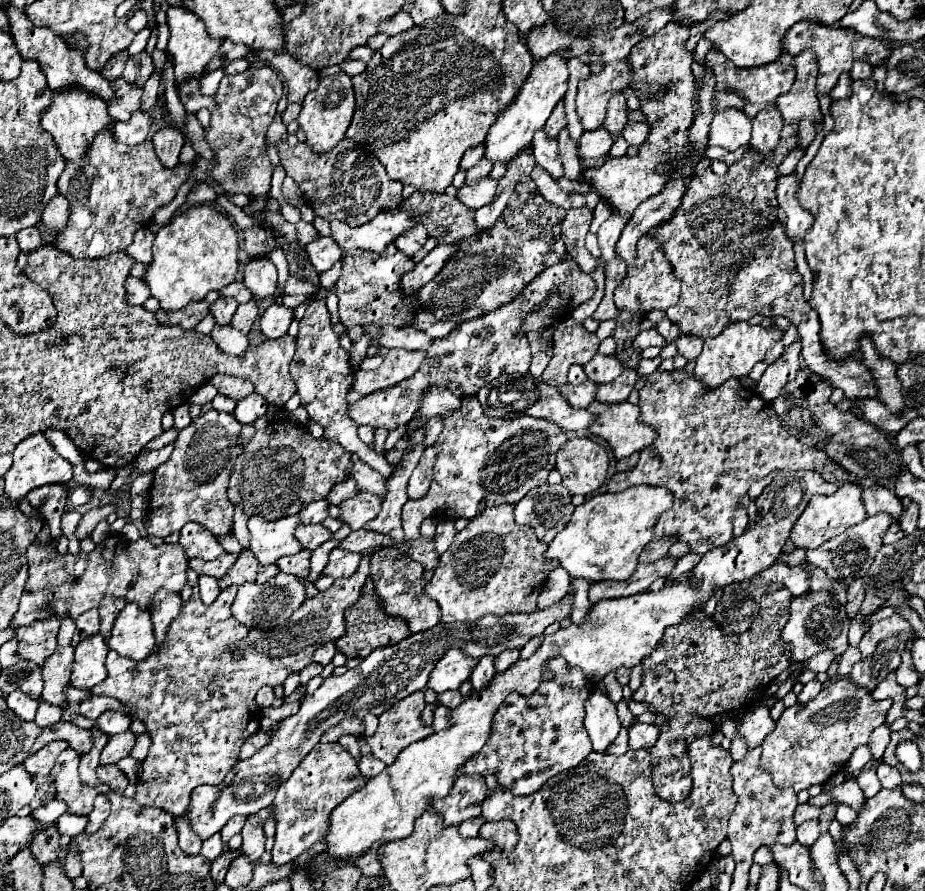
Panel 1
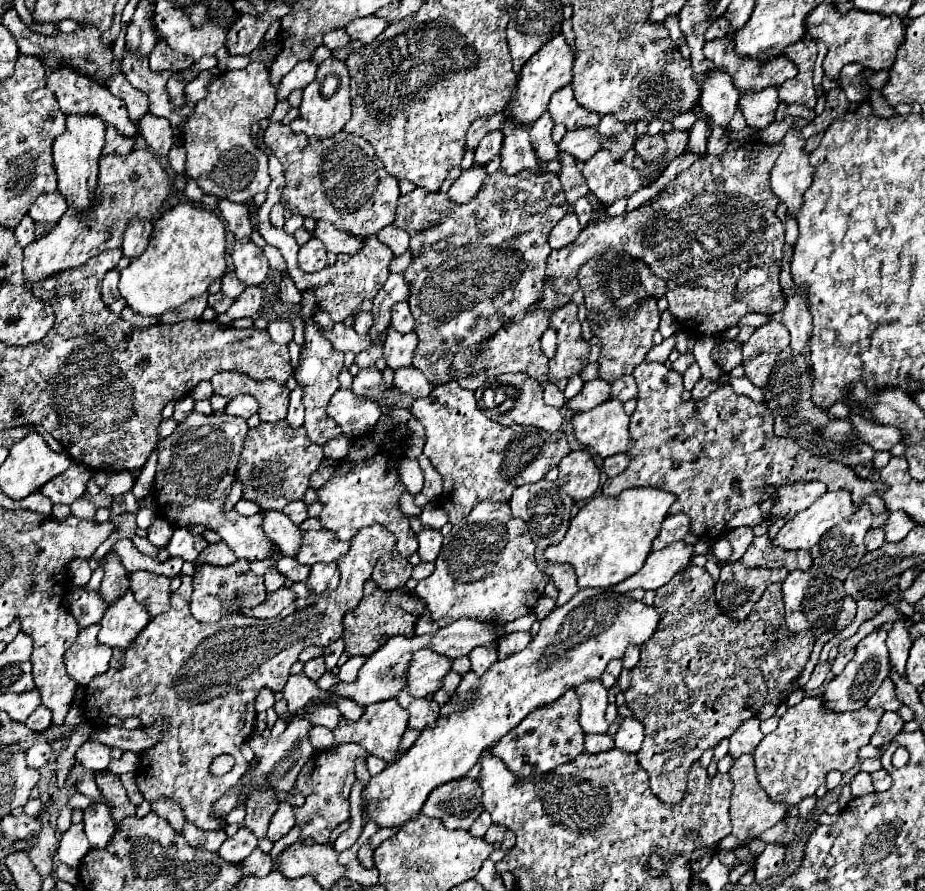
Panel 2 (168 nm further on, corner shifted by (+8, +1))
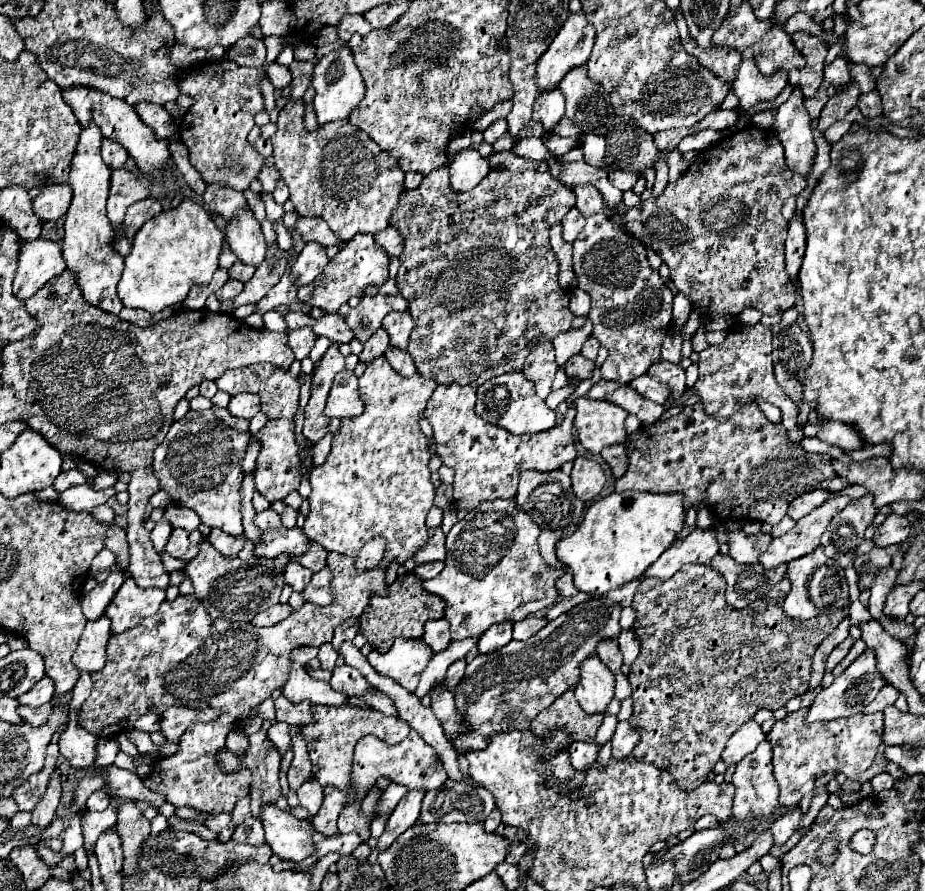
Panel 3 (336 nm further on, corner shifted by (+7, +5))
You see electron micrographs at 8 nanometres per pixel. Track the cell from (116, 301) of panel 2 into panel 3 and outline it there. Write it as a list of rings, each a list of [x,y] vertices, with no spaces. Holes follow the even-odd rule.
[[[84,126],[80,134],[78,148],[72,158],[70,178],[68,184],[74,190],[72,204],[66,212],[66,224],[64,224],[64,260],[70,268],[70,272],[76,278],[76,284],[84,296],[84,300],[92,306],[102,308],[110,314],[120,314],[122,300],[116,294],[116,284],[122,274],[124,258],[114,250],[114,228],[110,226],[110,220],[106,216],[106,198],[110,194],[110,174],[112,170],[102,162],[100,158],[100,142],[102,134],[98,126]]]

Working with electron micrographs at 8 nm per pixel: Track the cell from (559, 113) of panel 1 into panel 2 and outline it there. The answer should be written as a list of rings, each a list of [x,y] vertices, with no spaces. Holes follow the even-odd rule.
[[[563,86],[551,96],[551,102],[547,106],[547,112],[551,114],[555,124],[565,124],[567,130],[575,130],[581,126],[597,126],[599,124],[599,114],[583,110],[575,98],[571,86]]]

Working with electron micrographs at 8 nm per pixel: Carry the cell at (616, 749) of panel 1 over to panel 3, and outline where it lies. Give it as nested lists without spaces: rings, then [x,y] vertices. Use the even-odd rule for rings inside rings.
[[[572,742],[570,748],[570,762],[578,772],[586,772],[598,756],[598,748],[594,742]]]

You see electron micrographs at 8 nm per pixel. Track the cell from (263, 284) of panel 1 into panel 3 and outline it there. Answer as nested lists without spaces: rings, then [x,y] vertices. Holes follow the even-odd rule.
[[[238,210],[234,218],[226,222],[226,240],[230,250],[250,266],[258,266],[266,254],[264,234],[252,210]]]

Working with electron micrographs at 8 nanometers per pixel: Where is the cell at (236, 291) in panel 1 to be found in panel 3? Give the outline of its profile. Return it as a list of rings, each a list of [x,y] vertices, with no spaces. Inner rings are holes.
[[[234,262],[234,266],[230,268],[230,278],[236,278],[240,282],[248,282],[248,278],[254,274],[256,268],[246,266],[244,262]]]

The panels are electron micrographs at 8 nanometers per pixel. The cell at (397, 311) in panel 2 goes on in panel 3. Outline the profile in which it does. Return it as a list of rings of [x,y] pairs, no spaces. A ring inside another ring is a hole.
[[[396,294],[396,296],[362,296],[360,304],[356,308],[350,308],[348,314],[344,314],[346,324],[350,326],[350,330],[354,330],[354,336],[364,344],[382,324],[382,318],[390,312],[390,310],[398,310],[398,312],[406,312],[406,300]]]

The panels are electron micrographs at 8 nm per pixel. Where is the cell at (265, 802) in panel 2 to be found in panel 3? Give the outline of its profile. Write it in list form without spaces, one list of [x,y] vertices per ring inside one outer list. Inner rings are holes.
[[[264,730],[248,738],[244,766],[248,766],[252,772],[252,816],[260,816],[260,806],[266,802],[276,802],[282,794],[278,782],[280,754],[276,746],[268,740],[268,734]]]

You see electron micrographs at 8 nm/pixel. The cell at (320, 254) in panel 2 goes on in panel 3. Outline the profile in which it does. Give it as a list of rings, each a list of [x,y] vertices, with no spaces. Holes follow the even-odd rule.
[[[310,242],[304,246],[304,250],[298,254],[296,262],[290,268],[290,280],[296,286],[304,286],[316,280],[316,276],[324,270],[324,266],[330,262],[326,256],[324,246]]]

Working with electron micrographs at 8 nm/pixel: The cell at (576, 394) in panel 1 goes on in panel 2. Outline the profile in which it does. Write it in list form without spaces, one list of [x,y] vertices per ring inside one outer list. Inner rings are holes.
[[[601,378],[591,380],[591,382],[585,382],[583,388],[581,388],[581,392],[575,398],[571,398],[571,400],[565,402],[565,408],[567,410],[573,410],[573,412],[591,410],[597,404],[609,400],[609,390],[611,390],[609,388],[609,382],[605,382]]]

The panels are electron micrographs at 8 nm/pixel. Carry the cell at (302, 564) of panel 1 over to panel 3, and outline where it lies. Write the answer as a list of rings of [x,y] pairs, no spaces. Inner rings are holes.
[[[290,562],[290,564],[286,566],[284,580],[286,580],[288,586],[292,586],[294,592],[302,592],[302,590],[306,588],[306,584],[310,582],[312,574],[314,574],[312,570],[308,570],[308,568],[304,568],[304,566],[296,564],[296,562]]]

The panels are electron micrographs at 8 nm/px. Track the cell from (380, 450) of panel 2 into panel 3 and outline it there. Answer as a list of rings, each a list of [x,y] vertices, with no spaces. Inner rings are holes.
[[[384,356],[376,358],[358,382],[360,396],[366,402],[366,408],[358,418],[340,420],[340,428],[334,434],[332,450],[326,462],[322,466],[310,468],[310,512],[302,530],[312,542],[318,542],[328,552],[338,552],[352,558],[368,540],[382,536],[386,540],[386,552],[378,566],[386,570],[386,566],[390,566],[390,562],[394,560],[398,564],[404,564],[428,540],[426,514],[434,506],[436,488],[430,482],[430,452],[428,440],[420,432],[420,420],[424,418],[426,402],[430,400],[438,384],[432,378],[420,376],[418,372],[410,378],[396,374],[396,370],[386,362]]]

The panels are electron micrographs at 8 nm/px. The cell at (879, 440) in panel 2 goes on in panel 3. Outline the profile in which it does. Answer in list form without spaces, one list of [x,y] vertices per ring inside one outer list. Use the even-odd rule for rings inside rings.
[[[826,422],[824,426],[806,424],[803,427],[804,435],[807,437],[822,437],[828,444],[834,444],[842,450],[860,450],[864,446],[860,434],[854,430],[854,426],[842,424],[842,422]]]

